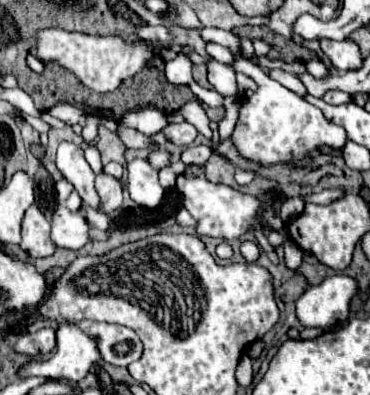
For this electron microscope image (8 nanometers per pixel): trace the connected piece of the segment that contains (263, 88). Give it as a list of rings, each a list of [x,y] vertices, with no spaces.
[[[237,60],[235,70],[251,76],[257,82],[257,92],[243,100],[237,126],[231,134],[233,144],[239,148],[241,156],[261,162],[261,164],[275,164],[275,162],[295,162],[297,166],[305,164],[305,158],[319,152],[319,146],[343,148],[347,142],[347,134],[343,126],[335,126],[327,122],[323,112],[305,102],[295,92],[287,90],[279,82],[265,76],[265,72],[249,60]]]

